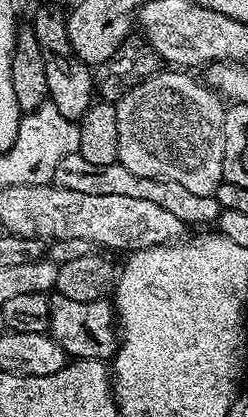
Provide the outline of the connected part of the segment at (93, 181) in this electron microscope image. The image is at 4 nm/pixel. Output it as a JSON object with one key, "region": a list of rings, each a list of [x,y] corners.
{"region":[[[79,152],[66,156],[62,164],[54,172],[55,185],[67,190],[77,190],[86,192],[90,196],[130,196],[137,200],[150,200],[153,204],[158,204],[158,208],[166,208],[173,216],[178,216],[182,224],[188,222],[192,226],[200,226],[203,222],[215,223],[220,216],[220,205],[218,200],[211,194],[198,196],[194,192],[189,192],[183,184],[174,184],[174,180],[162,180],[161,178],[143,178],[134,176],[130,168],[121,166],[119,162],[109,166],[99,166],[89,164],[82,160]]]}

